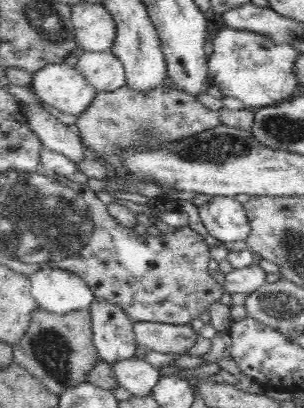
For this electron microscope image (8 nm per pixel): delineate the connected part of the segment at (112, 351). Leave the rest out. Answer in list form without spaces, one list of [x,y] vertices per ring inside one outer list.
[[[95,297],[91,305],[87,307],[91,315],[91,327],[93,327],[93,341],[99,353],[99,359],[107,363],[117,363],[127,357],[135,357],[137,341],[133,331],[133,321],[127,317],[127,313],[111,303]]]

